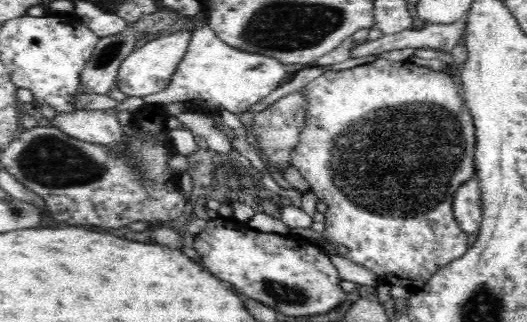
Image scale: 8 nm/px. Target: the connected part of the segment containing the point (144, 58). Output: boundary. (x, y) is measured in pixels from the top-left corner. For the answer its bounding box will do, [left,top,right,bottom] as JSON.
[116,28,192,98]

